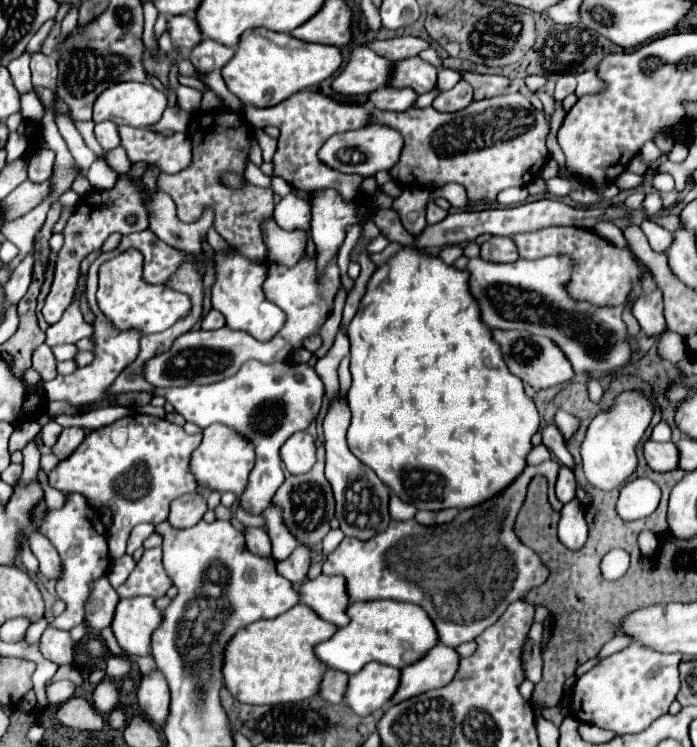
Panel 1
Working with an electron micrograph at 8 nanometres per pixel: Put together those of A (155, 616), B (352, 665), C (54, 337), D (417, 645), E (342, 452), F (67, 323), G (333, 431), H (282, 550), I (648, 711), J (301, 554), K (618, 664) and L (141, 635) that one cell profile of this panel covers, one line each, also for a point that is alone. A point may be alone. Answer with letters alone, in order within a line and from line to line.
A L
B D
C F
E G
H
I K
J

